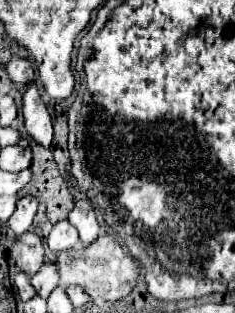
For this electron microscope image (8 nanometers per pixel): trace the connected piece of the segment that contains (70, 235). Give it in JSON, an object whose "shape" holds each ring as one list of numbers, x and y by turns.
{"shape":[[67,220,57,222,51,230,51,234,47,236,47,244,51,252,63,252,63,250,71,250,75,248,79,242,77,238,77,230,75,226,71,226]]}

